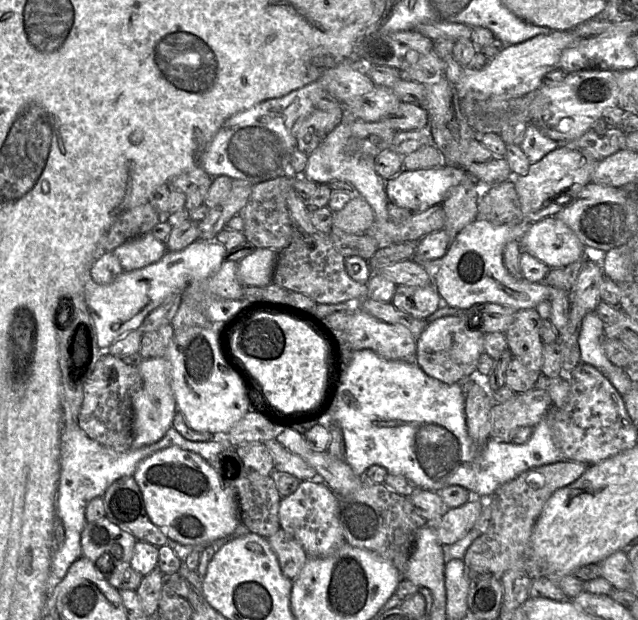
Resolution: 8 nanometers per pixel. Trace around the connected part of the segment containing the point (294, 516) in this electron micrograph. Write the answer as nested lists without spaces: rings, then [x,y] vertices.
[[[301,481],[297,490],[281,499],[279,506],[281,528],[292,535],[309,557],[325,557],[346,541],[338,515],[338,496],[323,482]]]

